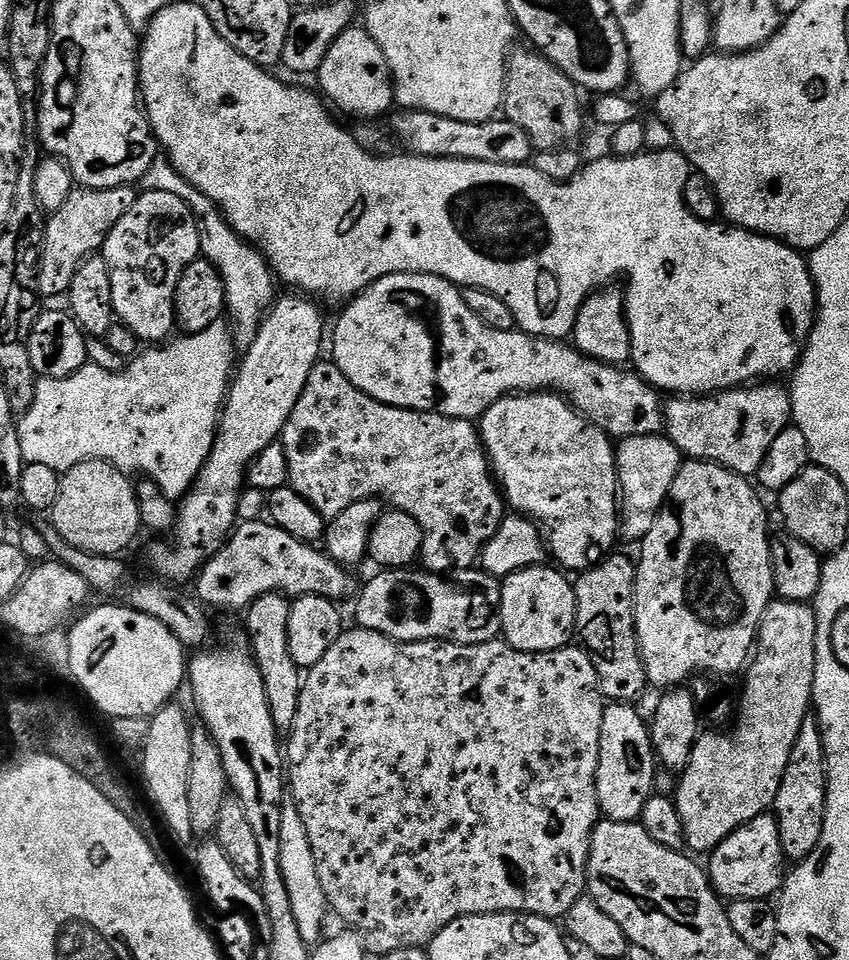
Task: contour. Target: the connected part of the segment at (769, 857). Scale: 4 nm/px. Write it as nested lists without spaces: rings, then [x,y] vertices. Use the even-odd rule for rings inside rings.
[[[765,814],[746,822],[746,826],[727,836],[707,860],[708,878],[716,889],[716,895],[725,901],[768,900],[784,887],[786,861],[775,815]]]

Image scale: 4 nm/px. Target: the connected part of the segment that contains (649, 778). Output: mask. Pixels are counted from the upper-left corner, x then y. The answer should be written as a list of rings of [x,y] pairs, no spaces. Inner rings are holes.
[[[612,702],[605,707],[596,775],[596,800],[603,819],[623,824],[639,821],[646,802],[654,794],[658,775],[649,725],[632,708],[635,707],[628,702]]]

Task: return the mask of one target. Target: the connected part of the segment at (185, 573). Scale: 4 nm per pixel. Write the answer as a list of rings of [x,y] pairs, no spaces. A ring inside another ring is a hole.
[[[288,295],[292,296],[284,296],[281,300],[279,297],[269,307],[260,328],[256,331],[256,337],[247,345],[245,352],[248,353],[245,354],[240,369],[237,372],[235,369],[234,379],[231,381],[216,429],[216,441],[212,453],[202,466],[191,492],[179,501],[174,523],[176,544],[160,544],[152,552],[152,564],[161,572],[157,573],[165,581],[177,582],[176,580],[188,579],[191,581],[204,567],[205,561],[224,544],[238,520],[239,498],[246,488],[246,469],[254,462],[254,458],[258,458],[258,454],[262,454],[262,450],[266,450],[266,446],[281,439],[284,424],[288,421],[289,414],[294,410],[306,386],[306,378],[310,378],[310,370],[321,359],[320,343],[323,340],[325,343],[326,328],[324,332],[324,320],[320,317],[319,310],[315,308],[317,305],[303,295]]]

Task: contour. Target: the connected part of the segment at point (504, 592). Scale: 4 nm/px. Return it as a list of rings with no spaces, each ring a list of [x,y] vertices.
[[[548,567],[523,568],[503,577],[500,585],[500,631],[508,647],[519,652],[553,652],[573,639],[576,589],[563,571]]]

